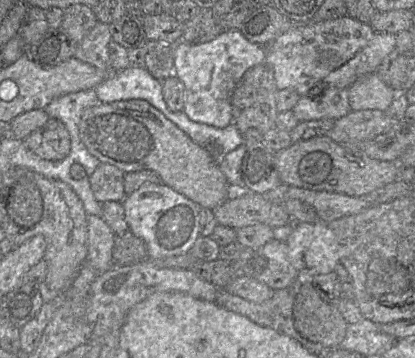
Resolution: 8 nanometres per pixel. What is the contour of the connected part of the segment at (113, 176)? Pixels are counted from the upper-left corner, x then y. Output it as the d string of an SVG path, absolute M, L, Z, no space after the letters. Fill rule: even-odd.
M101 162L90 177L95 199L101 204L107 201L122 202L126 196L124 175L125 172L117 167Z

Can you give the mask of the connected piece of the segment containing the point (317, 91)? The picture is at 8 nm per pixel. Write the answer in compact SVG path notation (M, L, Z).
M333 86L314 87L307 96L301 96L292 112L298 122L320 119L338 120L351 111L348 89Z

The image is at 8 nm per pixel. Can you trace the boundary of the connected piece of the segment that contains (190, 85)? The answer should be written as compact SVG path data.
M225 30L215 39L202 44L179 41L173 46L173 74L184 84L183 112L190 120L215 128L232 123L231 95L243 74L265 62L265 48L249 42L238 30Z

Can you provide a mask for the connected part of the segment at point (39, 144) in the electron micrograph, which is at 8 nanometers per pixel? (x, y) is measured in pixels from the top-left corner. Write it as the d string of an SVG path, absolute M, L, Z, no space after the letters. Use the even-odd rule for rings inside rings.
M49 118L24 141L31 152L49 161L61 161L71 150L69 131L61 120L55 118Z

